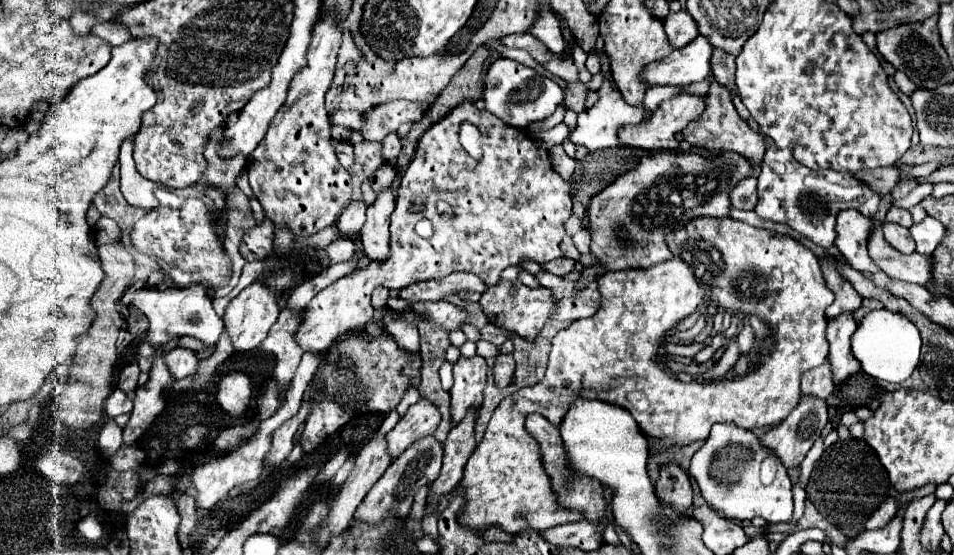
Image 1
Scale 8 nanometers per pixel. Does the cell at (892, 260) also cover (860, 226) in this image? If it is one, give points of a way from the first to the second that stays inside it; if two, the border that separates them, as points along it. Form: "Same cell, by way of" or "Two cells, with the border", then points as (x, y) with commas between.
Two cells, with the border (875, 221), (875, 228), (873, 229), (871, 236), (869, 237), (868, 250), (869, 257), (880, 267), (880, 269)

